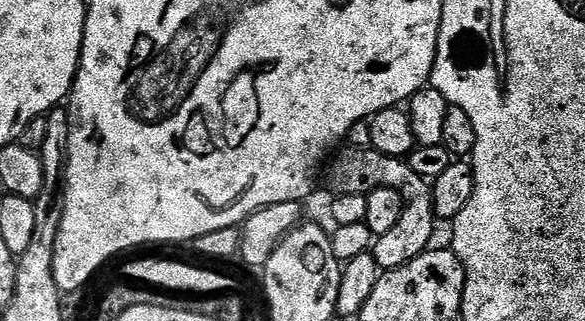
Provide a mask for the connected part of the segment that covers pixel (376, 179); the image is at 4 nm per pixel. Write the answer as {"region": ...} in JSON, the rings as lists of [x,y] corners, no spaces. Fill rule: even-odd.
{"region":[[[343,146],[334,158],[326,161],[326,172],[325,184],[334,197],[345,194],[367,195],[378,186],[397,190],[397,194],[401,194],[403,209],[397,226],[393,226],[389,234],[378,237],[373,244],[373,255],[380,270],[399,268],[402,264],[413,262],[413,258],[432,247],[431,235],[435,232],[437,217],[431,197],[431,184],[421,178],[421,174],[413,174],[411,167],[402,159],[378,152],[372,147]]]}

